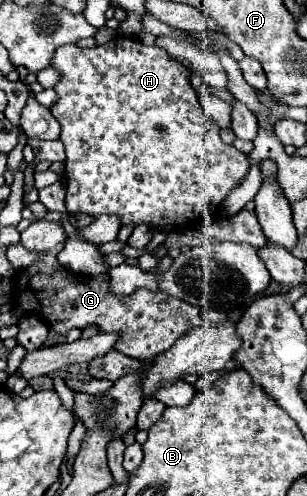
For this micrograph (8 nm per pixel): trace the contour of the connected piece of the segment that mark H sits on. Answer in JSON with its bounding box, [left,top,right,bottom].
[51,36,249,230]

